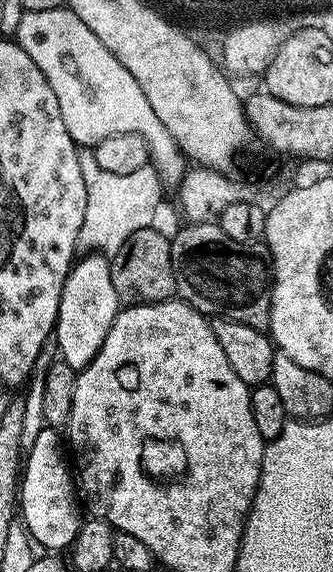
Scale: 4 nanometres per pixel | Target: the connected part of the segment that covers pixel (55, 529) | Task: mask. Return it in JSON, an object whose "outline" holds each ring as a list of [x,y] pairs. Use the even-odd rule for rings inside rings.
{"outline":[[[51,428],[42,430],[34,448],[26,454],[18,487],[18,514],[22,522],[24,518],[24,526],[28,529],[27,537],[37,547],[45,546],[48,549],[45,551],[48,552],[67,551],[76,539],[82,521],[82,513],[80,514],[79,508],[76,507],[78,486],[74,481],[74,470],[66,454],[64,459],[63,450],[65,454],[66,442],[61,431]]]}

